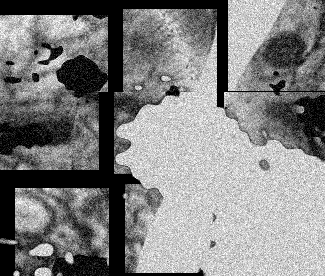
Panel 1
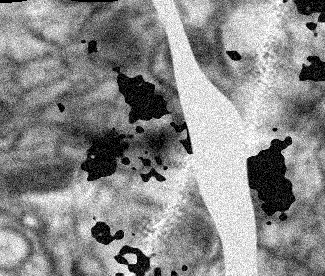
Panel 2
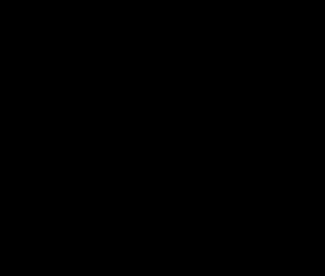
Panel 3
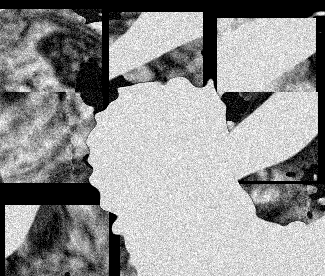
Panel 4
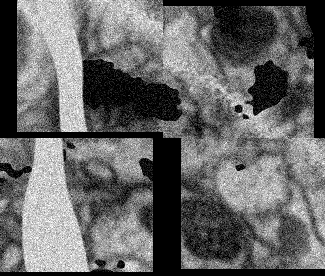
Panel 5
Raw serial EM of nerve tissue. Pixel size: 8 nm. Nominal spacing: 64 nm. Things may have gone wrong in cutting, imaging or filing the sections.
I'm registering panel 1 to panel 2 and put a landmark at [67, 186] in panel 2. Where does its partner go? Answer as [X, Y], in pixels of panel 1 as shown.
[65, 141]

